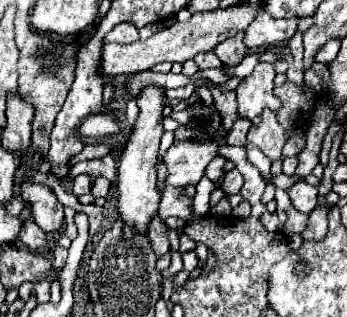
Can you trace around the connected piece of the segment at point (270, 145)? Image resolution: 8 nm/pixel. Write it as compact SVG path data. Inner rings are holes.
M263 110L261 118L263 118L261 124L253 126L249 130L247 140L251 144L255 144L271 162L281 160L283 158L281 150L283 150L285 140L287 140L285 128L281 124L277 124L277 114L271 110Z

